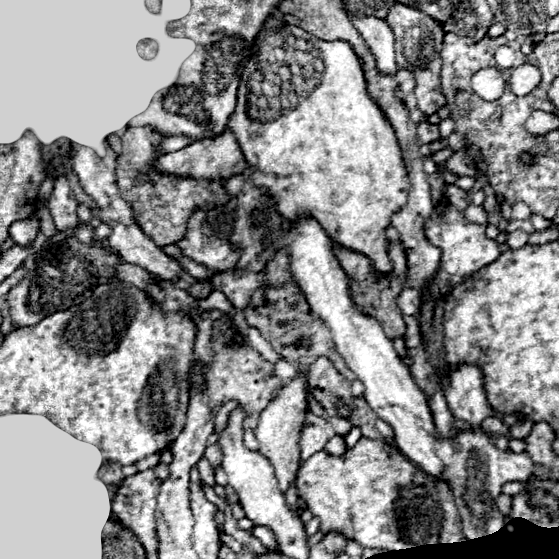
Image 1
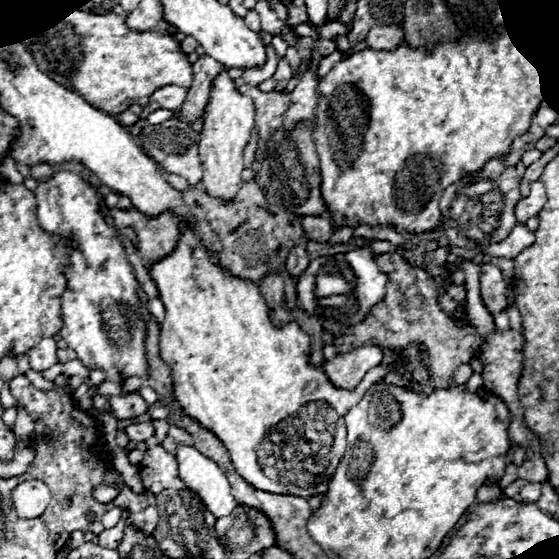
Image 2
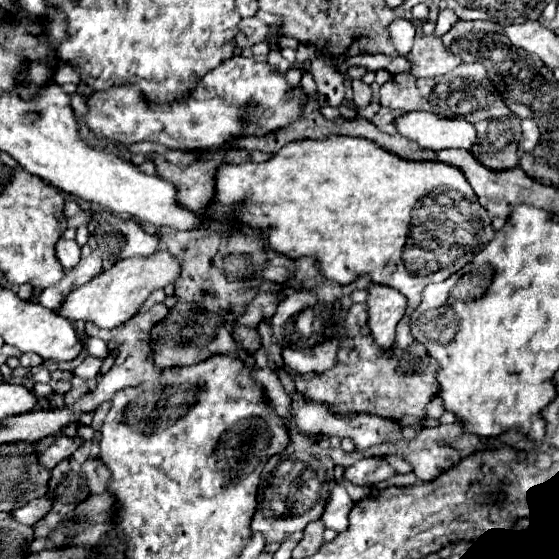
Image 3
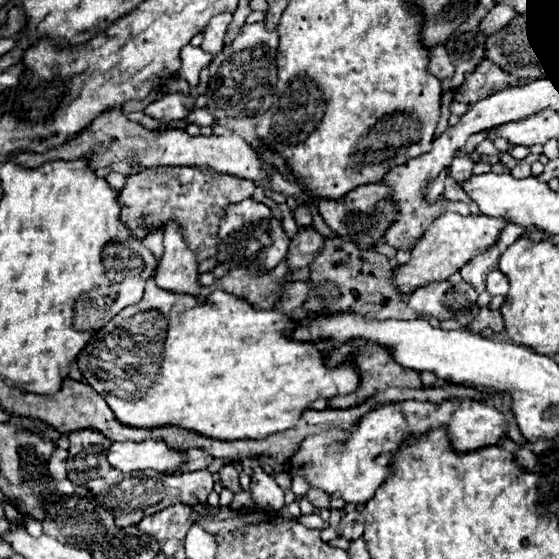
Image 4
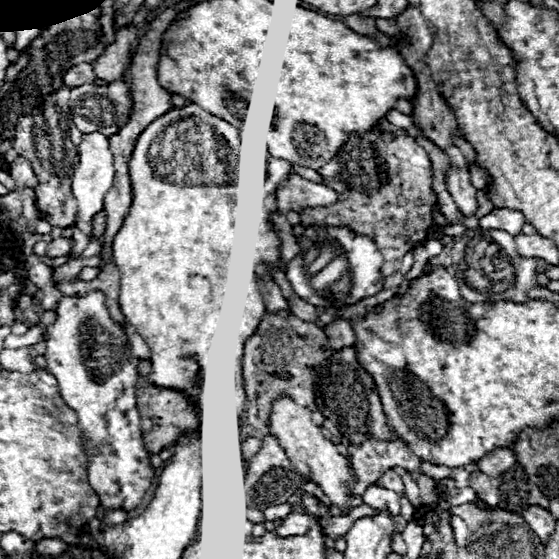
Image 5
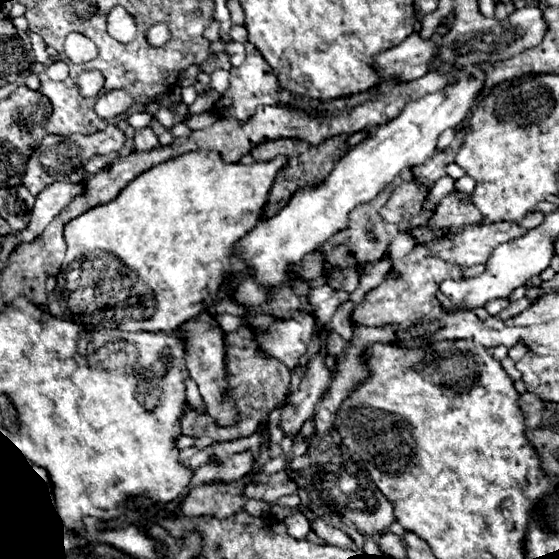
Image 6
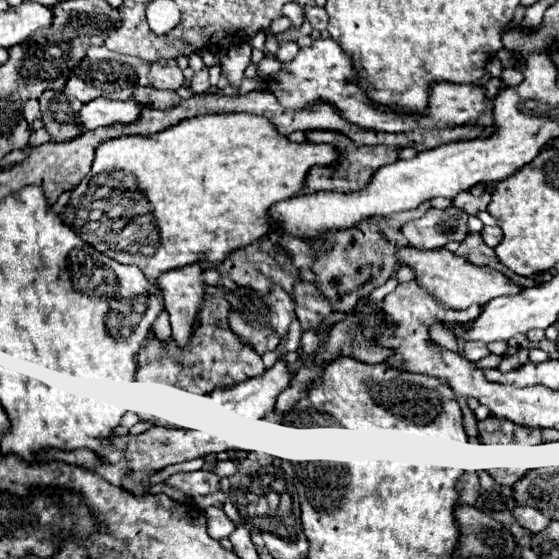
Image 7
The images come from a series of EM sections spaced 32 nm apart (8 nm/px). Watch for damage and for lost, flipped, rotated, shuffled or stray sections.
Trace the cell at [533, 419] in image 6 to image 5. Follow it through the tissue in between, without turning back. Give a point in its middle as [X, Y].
[500, 461]

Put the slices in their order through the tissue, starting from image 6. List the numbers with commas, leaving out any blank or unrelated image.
6, 1, 7, 4, 3, 2, 5

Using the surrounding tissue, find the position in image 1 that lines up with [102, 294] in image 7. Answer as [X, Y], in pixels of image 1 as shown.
[207, 75]

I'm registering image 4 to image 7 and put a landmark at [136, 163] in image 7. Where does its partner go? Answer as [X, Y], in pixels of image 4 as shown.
[153, 401]

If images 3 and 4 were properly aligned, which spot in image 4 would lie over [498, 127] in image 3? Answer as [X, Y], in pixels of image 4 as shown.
[90, 468]

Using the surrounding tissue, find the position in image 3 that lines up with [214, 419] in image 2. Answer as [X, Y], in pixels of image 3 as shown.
[380, 163]

